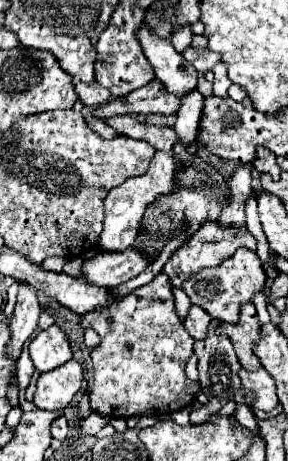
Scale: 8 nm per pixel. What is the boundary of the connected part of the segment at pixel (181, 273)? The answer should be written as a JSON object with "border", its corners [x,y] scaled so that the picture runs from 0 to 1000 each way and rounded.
{"border":[[[760,477],[753,482],[712,482],[712,490],[698,490],[698,499],[684,499],[684,508],[670,508],[670,516],[656,521],[649,534],[622,538],[573,573],[566,590],[587,599],[594,616],[628,625],[628,616],[684,594],[698,581],[719,577],[753,577],[767,564],[781,564],[788,555],[802,555],[830,534],[851,534],[878,547],[892,547],[892,521],[878,516],[878,508],[858,499],[858,490],[767,490]]]}

